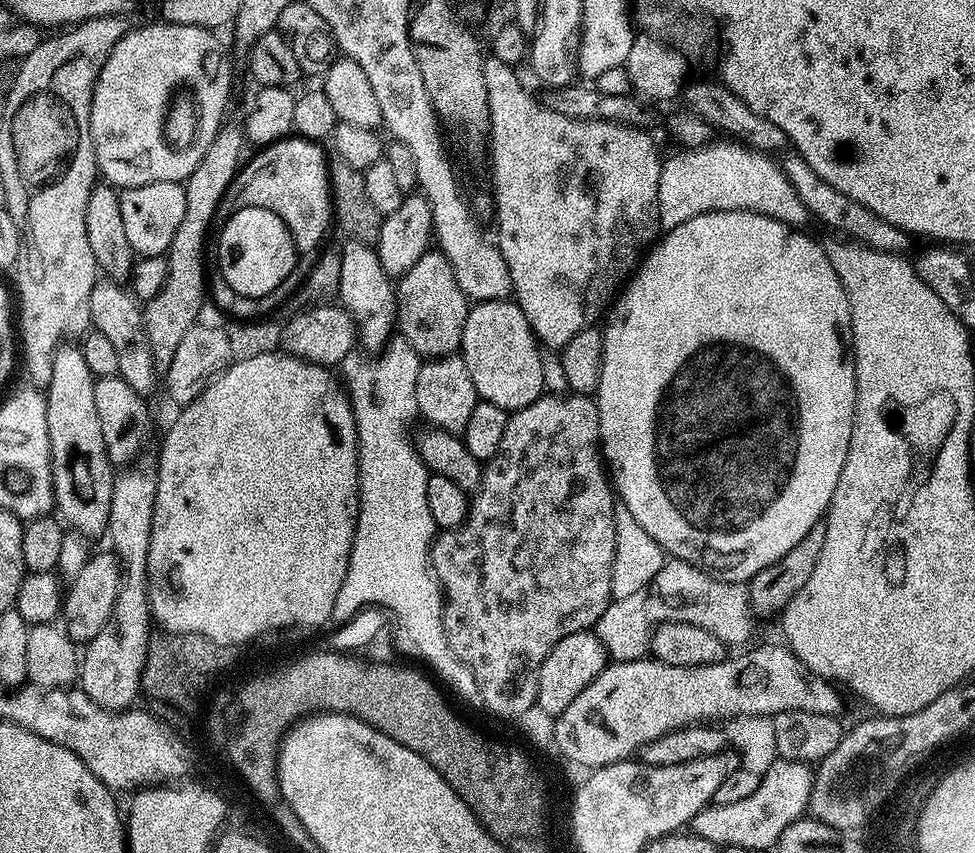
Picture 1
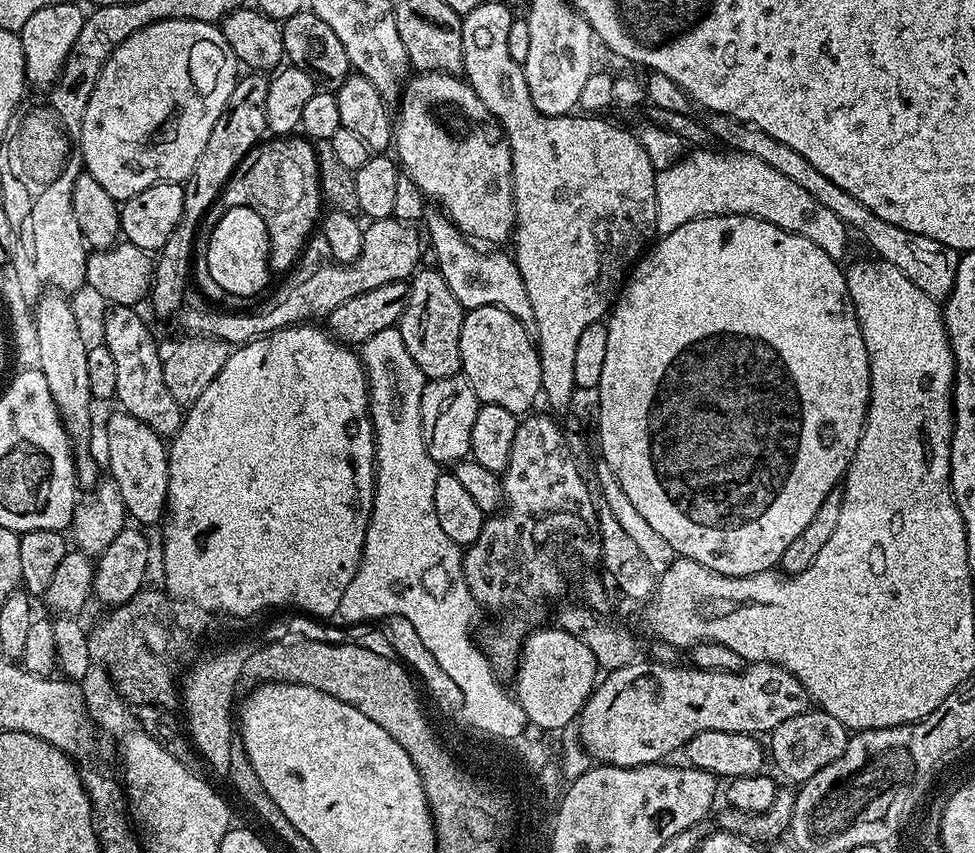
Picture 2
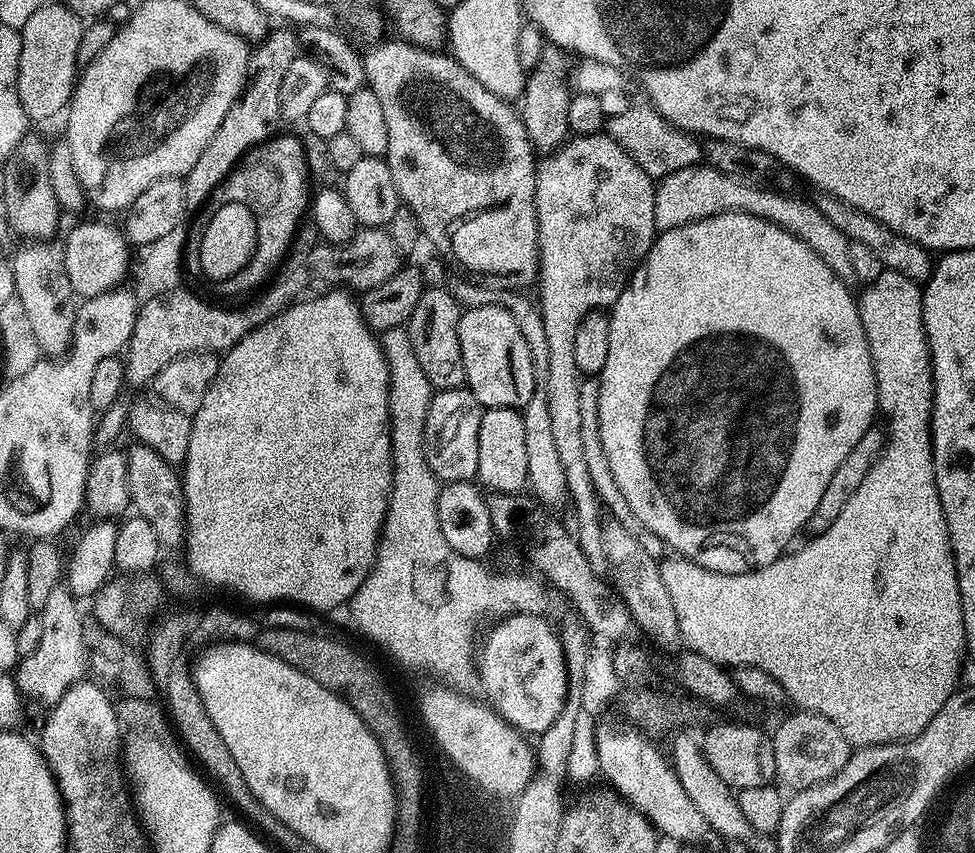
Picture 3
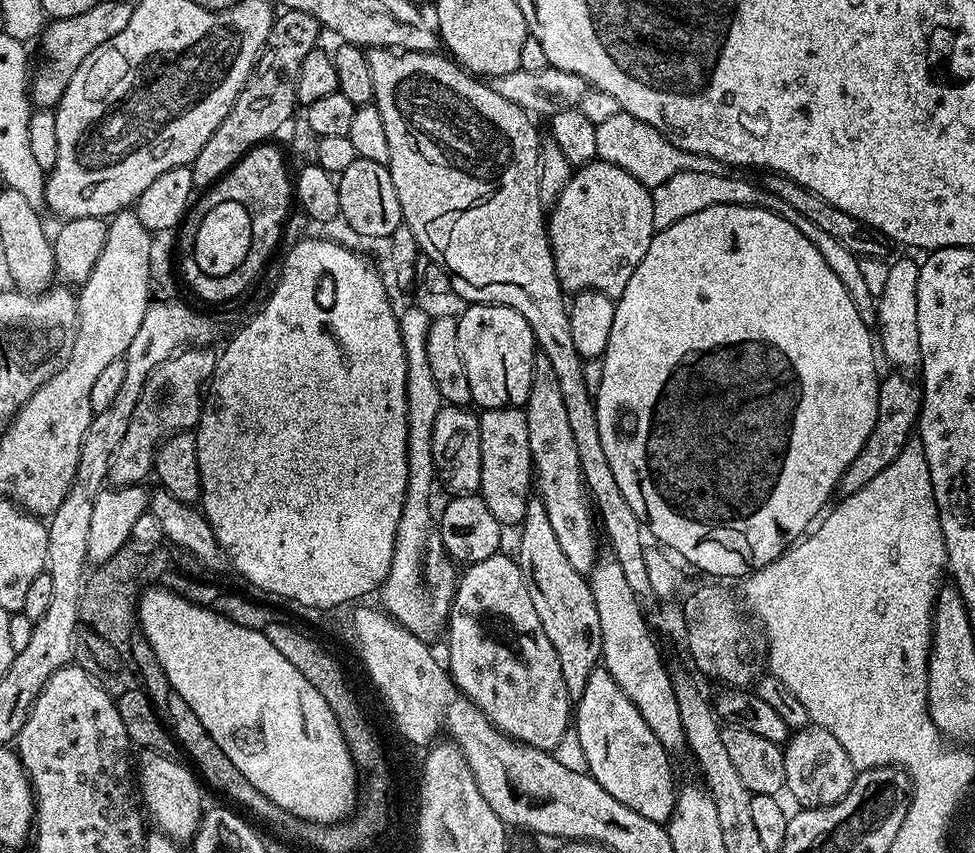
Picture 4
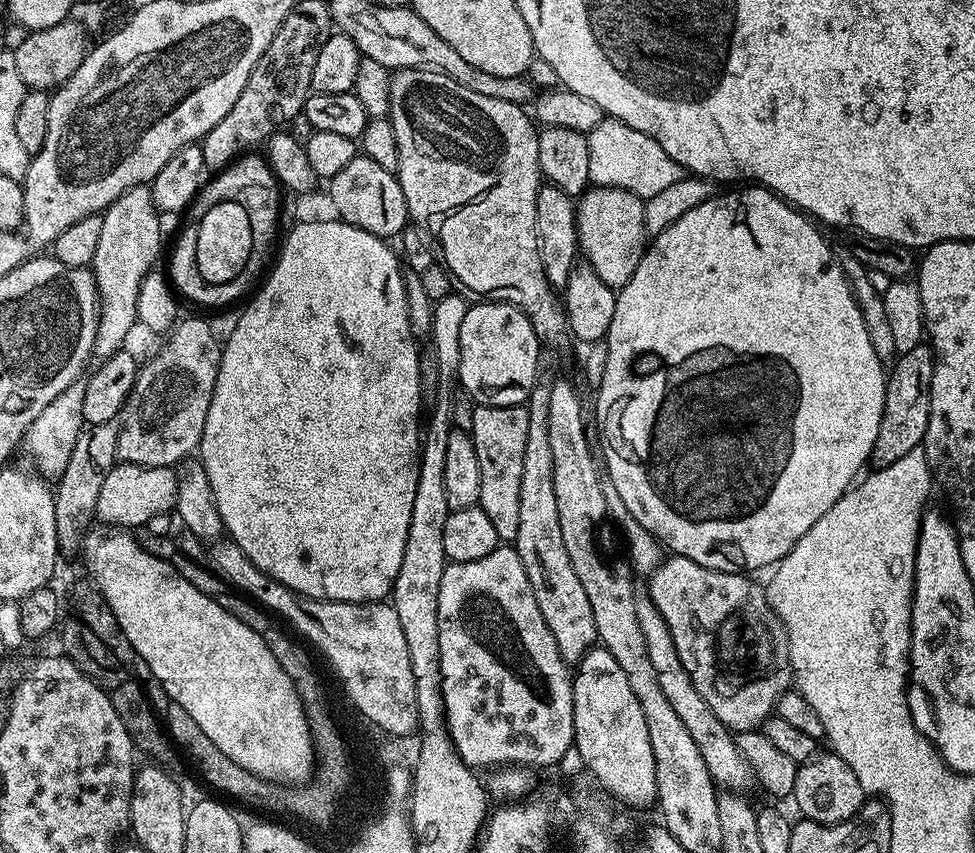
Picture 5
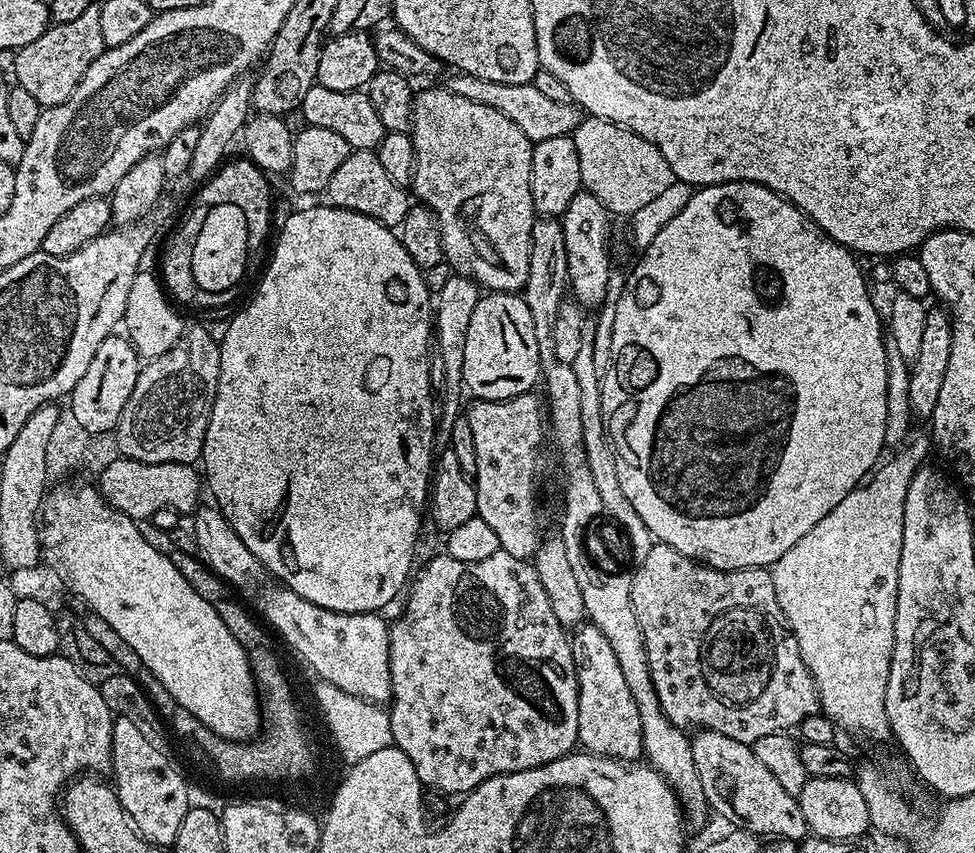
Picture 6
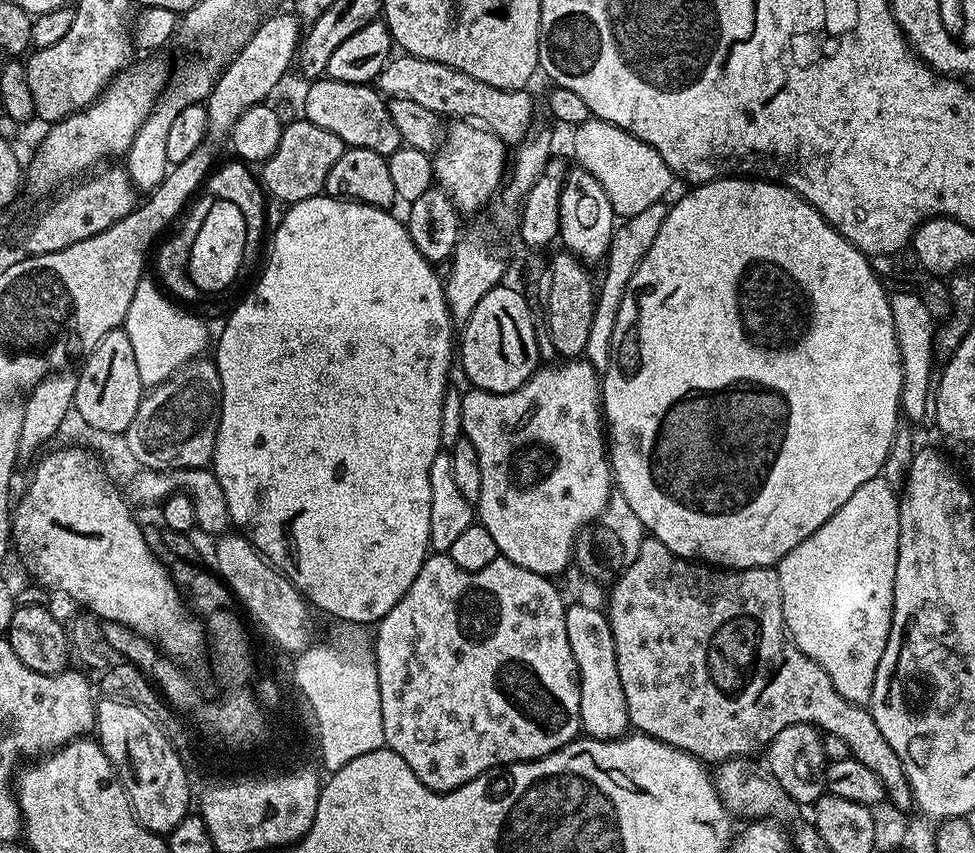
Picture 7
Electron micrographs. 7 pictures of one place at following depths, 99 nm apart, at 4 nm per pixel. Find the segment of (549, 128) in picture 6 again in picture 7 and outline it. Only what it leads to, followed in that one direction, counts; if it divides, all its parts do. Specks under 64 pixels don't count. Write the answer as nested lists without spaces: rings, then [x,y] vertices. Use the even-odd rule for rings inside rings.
[[[407,54],[397,55],[389,59],[380,71],[378,88],[385,97],[410,98],[410,102],[418,102],[418,106],[426,106],[426,110],[436,113],[441,118],[451,118],[453,121],[467,120],[475,122],[492,132],[505,145],[514,146],[529,135],[532,124],[532,100],[524,90],[502,90],[498,86],[486,86],[486,82],[478,82],[478,78],[470,78],[470,74],[462,74],[442,62],[430,62],[417,56]]]

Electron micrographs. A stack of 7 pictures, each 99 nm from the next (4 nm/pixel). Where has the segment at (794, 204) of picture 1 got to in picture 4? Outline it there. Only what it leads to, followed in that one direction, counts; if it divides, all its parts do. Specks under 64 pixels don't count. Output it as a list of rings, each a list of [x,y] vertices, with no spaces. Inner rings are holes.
[[[689,172],[674,174],[674,178],[666,178],[662,186],[651,189],[651,194],[654,202],[654,226],[657,230],[674,226],[674,222],[682,222],[682,218],[690,218],[690,214],[698,214],[698,210],[707,210],[710,206],[723,204],[751,204],[753,208],[765,208],[786,218],[794,226],[798,226],[798,230],[802,230],[802,234],[806,234],[806,238],[810,238],[814,246],[818,246],[818,254],[826,258],[826,266],[830,266],[830,270],[838,274],[838,282],[846,286],[846,294],[850,294],[854,302],[854,310],[858,310],[858,318],[862,318],[862,322],[869,330],[876,328],[878,296],[874,288],[872,292],[867,278],[864,277],[864,268],[860,265],[863,264],[861,257],[854,255],[846,246],[842,246],[842,242],[837,242],[831,234],[826,234],[820,227],[814,226],[810,218],[802,218],[802,214],[798,214],[798,210],[794,210],[791,206],[786,206],[782,198],[770,195],[763,187],[756,185],[755,188],[750,181],[739,180],[731,174],[690,174]]]

